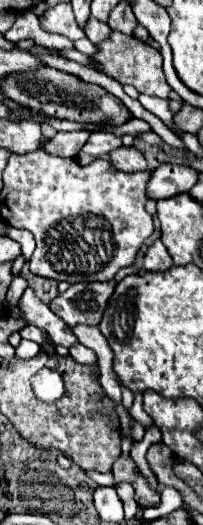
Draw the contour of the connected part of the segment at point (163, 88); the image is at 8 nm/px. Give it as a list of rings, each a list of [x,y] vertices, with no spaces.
[[[114,31],[108,41],[104,41],[104,43],[98,45],[98,53],[96,53],[94,59],[100,63],[102,71],[108,77],[116,79],[122,85],[130,83],[140,93],[162,97],[162,99],[168,99],[170,93],[172,93],[172,87],[166,83],[166,77],[164,77],[164,71],[162,71],[162,53],[158,49],[150,47],[148,43],[142,43],[136,37],[120,35],[118,31]]]

